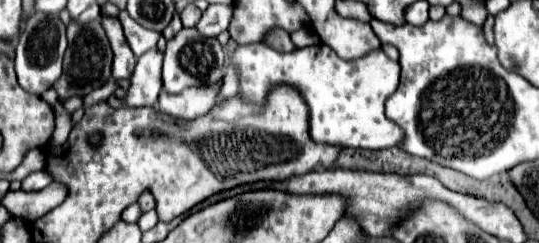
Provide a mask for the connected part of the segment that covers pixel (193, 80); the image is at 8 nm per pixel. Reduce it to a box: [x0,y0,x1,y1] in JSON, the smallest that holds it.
[163,28,223,94]

